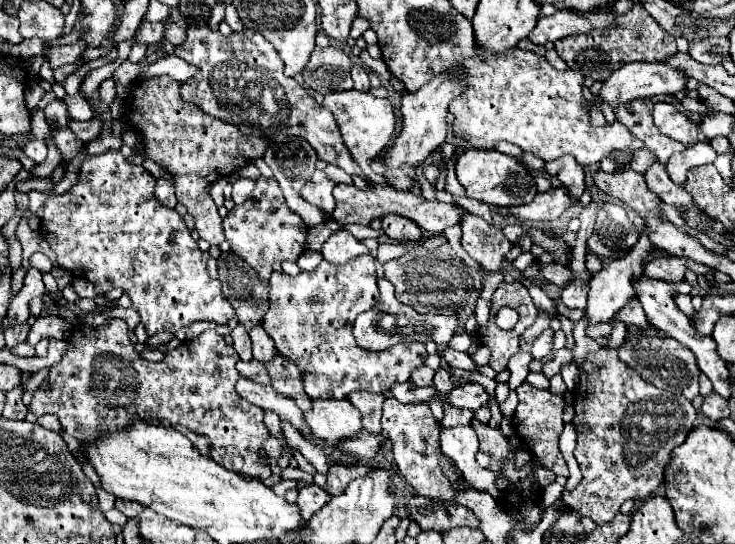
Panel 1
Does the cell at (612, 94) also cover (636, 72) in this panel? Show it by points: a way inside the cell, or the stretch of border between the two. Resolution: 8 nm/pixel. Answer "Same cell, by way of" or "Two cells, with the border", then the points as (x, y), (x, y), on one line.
Same cell, by way of (621, 79)

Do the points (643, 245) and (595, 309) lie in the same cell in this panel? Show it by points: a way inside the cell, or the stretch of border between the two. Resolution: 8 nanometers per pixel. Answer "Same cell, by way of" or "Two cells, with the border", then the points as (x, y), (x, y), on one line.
Same cell, by way of (622, 276)

